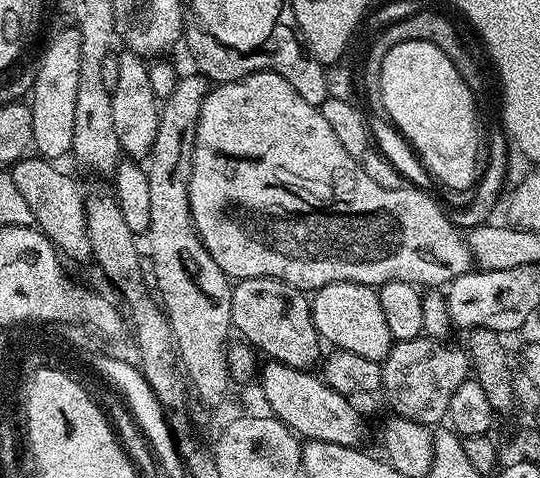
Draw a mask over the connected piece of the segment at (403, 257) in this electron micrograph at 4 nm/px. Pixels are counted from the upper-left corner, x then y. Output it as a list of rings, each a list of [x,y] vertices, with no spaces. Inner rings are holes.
[[[255,72],[228,84],[219,84],[208,91],[201,106],[201,118],[197,118],[197,138],[193,150],[193,170],[189,176],[189,210],[205,250],[221,266],[221,270],[232,281],[238,282],[249,278],[271,276],[295,288],[316,290],[331,283],[361,283],[370,286],[387,284],[391,280],[409,282],[416,286],[446,286],[461,274],[472,271],[471,247],[461,235],[460,229],[451,222],[450,215],[441,207],[434,195],[426,196],[419,188],[405,186],[401,190],[384,190],[377,182],[365,174],[362,163],[341,146],[333,135],[329,122],[320,114],[318,108],[309,106],[285,78],[276,72]]]

